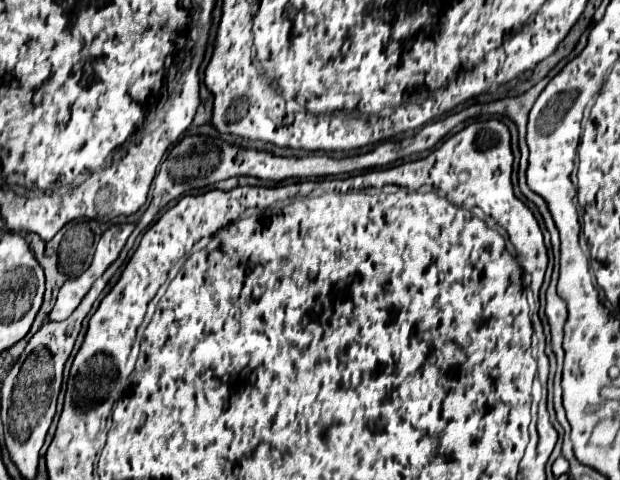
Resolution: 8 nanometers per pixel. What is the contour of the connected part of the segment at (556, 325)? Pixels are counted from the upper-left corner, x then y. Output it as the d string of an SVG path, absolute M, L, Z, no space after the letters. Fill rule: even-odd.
M550 285L546 291L546 317L550 323L552 333L552 349L558 359L558 369L562 369L564 361L564 349L562 349L562 335L564 335L564 323L566 323L566 307L564 301L556 293L556 285Z

